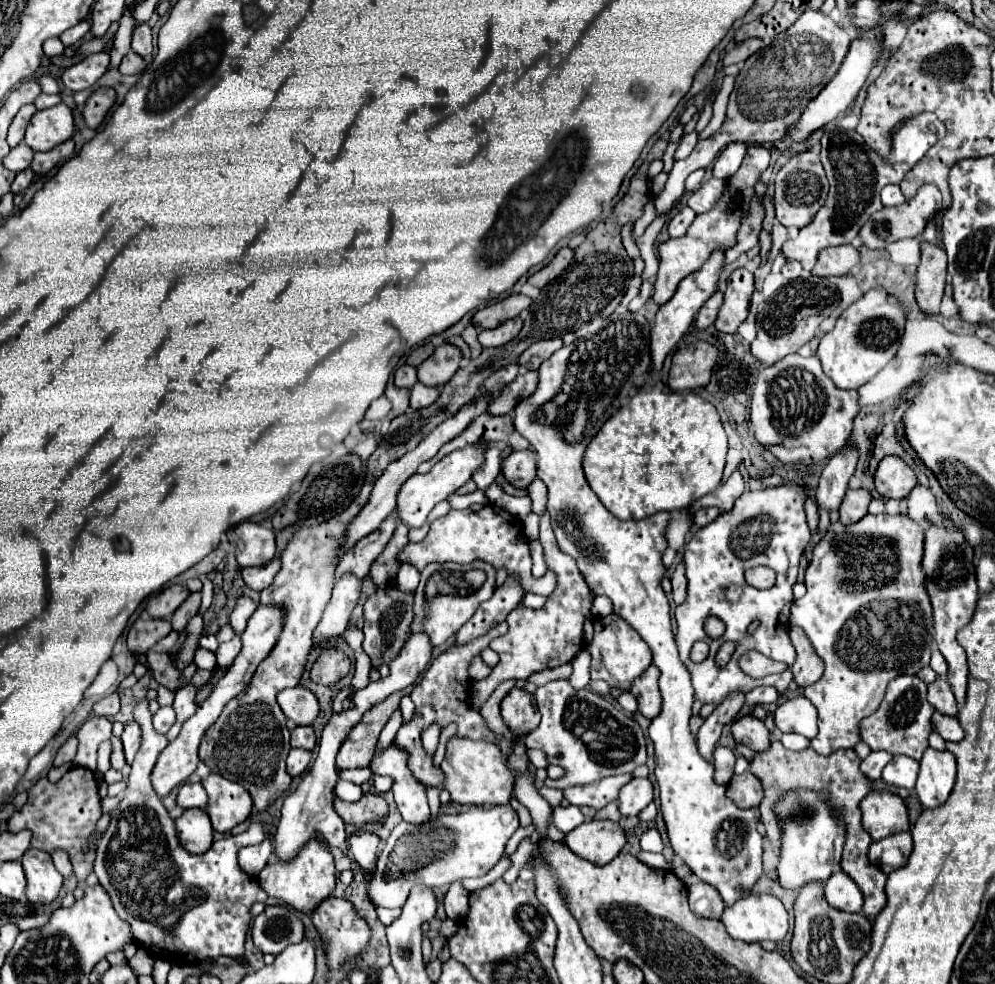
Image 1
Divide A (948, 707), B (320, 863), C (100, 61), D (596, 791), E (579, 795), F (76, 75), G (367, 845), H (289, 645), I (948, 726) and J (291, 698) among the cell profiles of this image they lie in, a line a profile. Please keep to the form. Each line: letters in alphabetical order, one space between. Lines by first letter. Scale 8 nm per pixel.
A
B
C F
D E
G
H
I
J

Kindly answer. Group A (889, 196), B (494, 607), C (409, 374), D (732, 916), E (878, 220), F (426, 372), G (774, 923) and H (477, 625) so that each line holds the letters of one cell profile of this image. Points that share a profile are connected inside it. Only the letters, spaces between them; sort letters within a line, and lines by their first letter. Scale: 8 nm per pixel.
A
B H
C
D G
E
F

